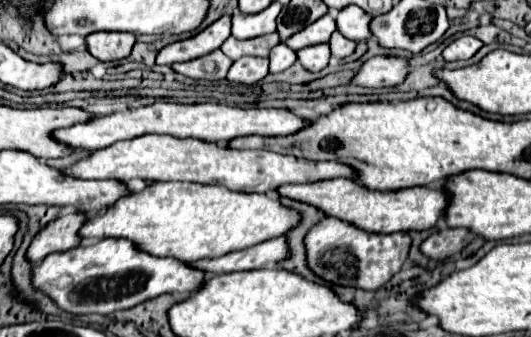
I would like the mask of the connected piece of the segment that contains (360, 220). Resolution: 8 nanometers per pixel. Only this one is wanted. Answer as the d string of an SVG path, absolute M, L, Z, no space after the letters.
M348 178L320 180L314 184L284 184L276 192L278 192L278 196L306 202L306 204L322 210L326 216L346 220L348 224L354 224L356 228L376 232L376 234L378 232L392 234L392 232L428 230L436 224L436 220L440 220L444 216L444 208L446 208L446 200L448 200L446 192L432 190L426 186L402 188L398 192L374 192L374 190L368 190Z

